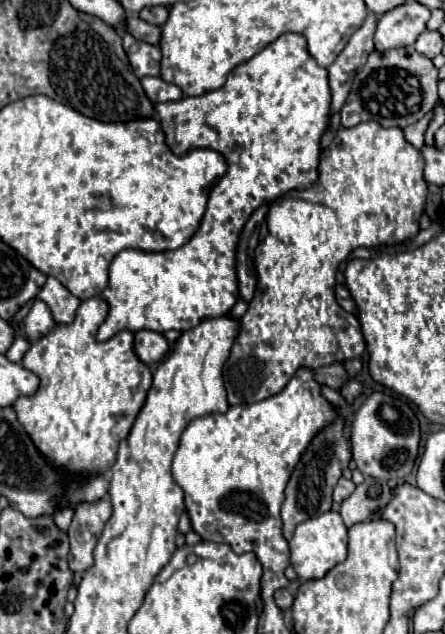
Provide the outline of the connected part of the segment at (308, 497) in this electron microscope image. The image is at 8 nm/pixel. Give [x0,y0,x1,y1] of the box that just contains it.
[281,416,351,540]

